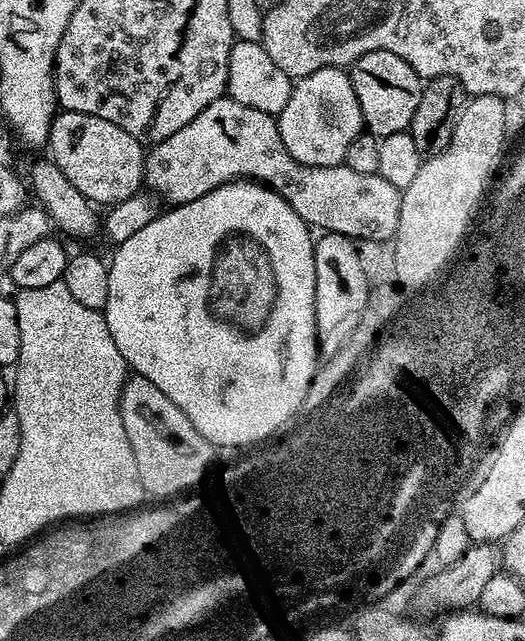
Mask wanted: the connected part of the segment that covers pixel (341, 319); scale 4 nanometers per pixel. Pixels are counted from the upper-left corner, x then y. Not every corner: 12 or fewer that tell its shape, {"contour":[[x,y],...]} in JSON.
{"contour":[[357,241],[314,244],[316,342],[346,346],[370,283]]}

